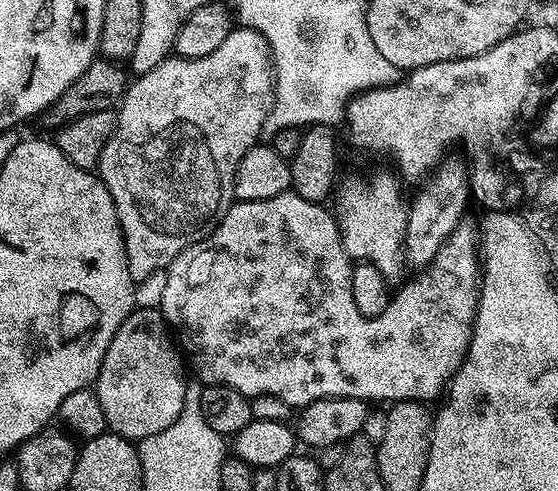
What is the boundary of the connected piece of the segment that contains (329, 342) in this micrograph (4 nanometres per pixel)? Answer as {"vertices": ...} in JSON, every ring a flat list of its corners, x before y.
{"vertices":[[294,192,281,196,273,196,269,200,253,200,252,202,236,201,229,212,217,224,217,228,207,238,194,242,189,248,182,250,165,271,167,279,163,282,163,295,158,305,163,311,167,325,177,335,178,345,185,355,186,361,195,369,194,377,208,386,228,386,237,392,246,394,248,398,256,398,262,394,281,396,285,404,293,408,302,408,318,398,361,398,375,404,387,402,422,402,431,404,434,398,442,399,448,393,455,373,467,358,467,349,471,343,471,333,475,327,475,313,479,307,481,293,481,234,470,220,460,222,459,226,444,240,431,262,418,271,412,282,404,281,403,287,390,299,387,307,373,319,363,318,353,300,351,273,353,260,347,255,343,246,343,238,339,234,339,224,334,213,327,211,326,205,310,202]]}

